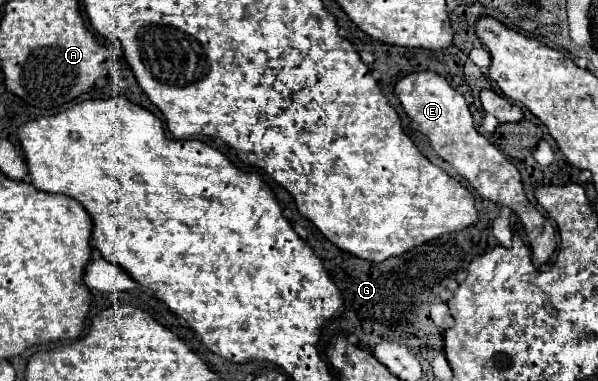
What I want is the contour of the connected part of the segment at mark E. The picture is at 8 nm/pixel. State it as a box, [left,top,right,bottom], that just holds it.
[394,71,556,267]

